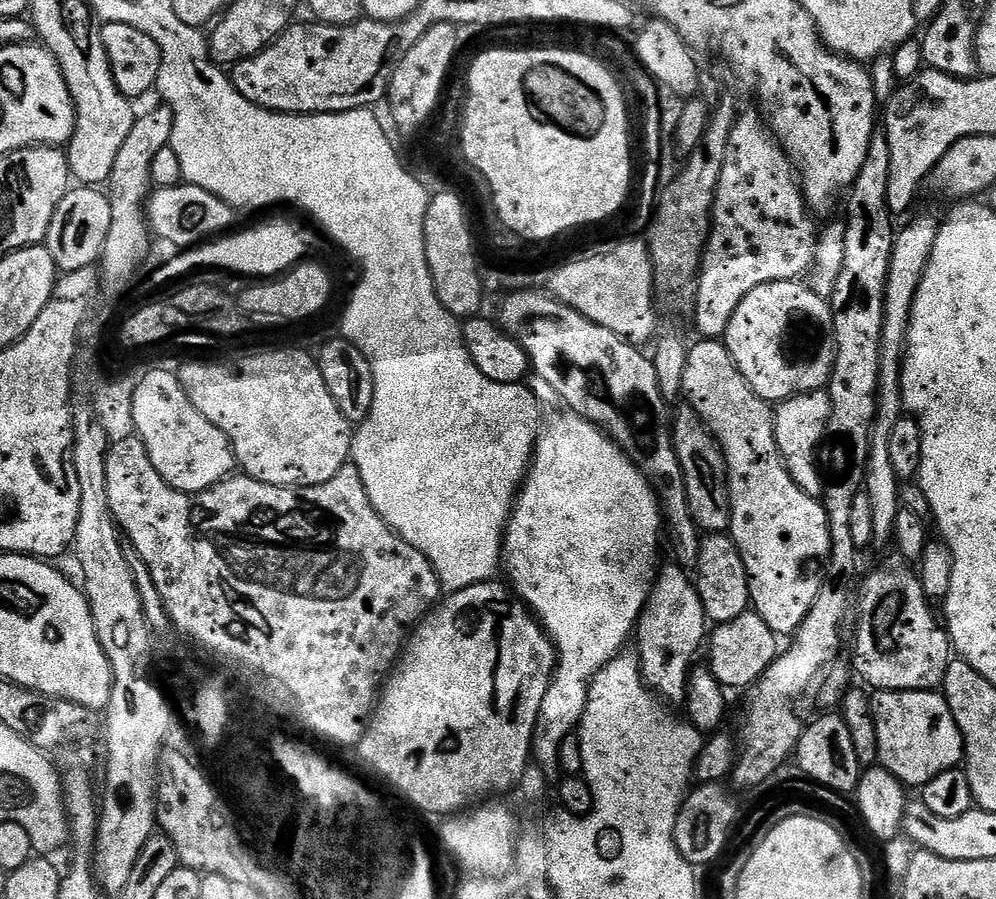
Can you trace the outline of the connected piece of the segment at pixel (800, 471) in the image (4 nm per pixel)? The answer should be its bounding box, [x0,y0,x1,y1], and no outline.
[774,391,832,498]

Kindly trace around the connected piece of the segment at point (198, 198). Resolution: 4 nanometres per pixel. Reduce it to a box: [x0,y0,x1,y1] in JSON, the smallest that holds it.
[146,182,238,250]

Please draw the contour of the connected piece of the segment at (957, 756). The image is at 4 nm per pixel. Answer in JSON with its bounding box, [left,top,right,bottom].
[872,691,962,786]

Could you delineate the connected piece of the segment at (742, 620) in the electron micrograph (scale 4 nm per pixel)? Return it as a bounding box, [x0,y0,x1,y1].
[706,610,778,690]

